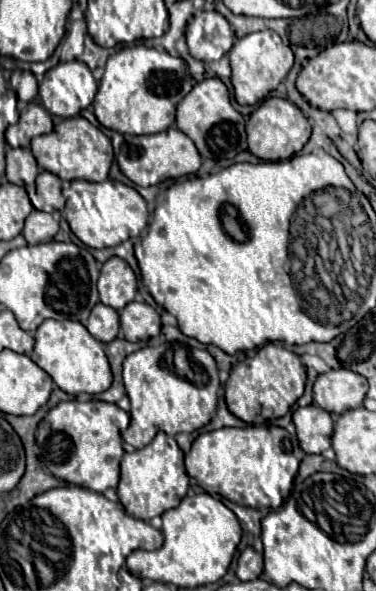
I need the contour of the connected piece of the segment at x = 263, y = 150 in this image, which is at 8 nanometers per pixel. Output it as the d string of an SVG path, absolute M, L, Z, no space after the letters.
M267 98L247 122L247 144L249 152L261 160L287 160L297 154L309 140L311 126L303 112L285 98Z

